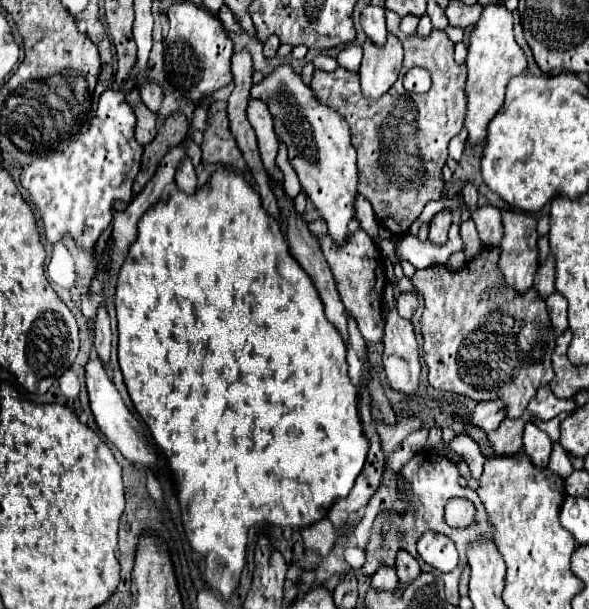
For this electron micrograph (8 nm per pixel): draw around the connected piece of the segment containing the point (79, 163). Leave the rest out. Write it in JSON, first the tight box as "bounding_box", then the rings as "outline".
{"bounding_box":[21,90,143,252],"outline":[[[105,90],[99,98],[97,116],[91,122],[91,128],[83,136],[79,136],[79,140],[75,140],[65,152],[57,152],[53,156],[41,156],[23,168],[21,186],[29,192],[31,202],[39,210],[45,238],[49,240],[49,244],[57,244],[63,236],[71,236],[77,248],[85,252],[93,252],[99,236],[109,228],[111,202],[113,200],[131,202],[133,180],[141,170],[141,154],[143,154],[143,146],[133,136],[133,118],[135,114],[127,106],[123,92]]]}

